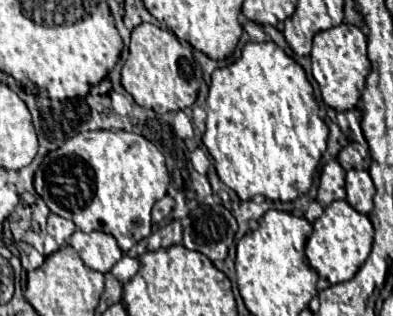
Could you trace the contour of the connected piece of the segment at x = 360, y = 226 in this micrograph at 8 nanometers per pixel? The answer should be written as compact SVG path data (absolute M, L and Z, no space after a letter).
M337 200L325 208L325 212L315 220L313 234L307 240L305 254L309 264L317 270L317 274L331 284L351 280L357 270L367 260L373 246L373 226L365 214L353 210L345 200Z

